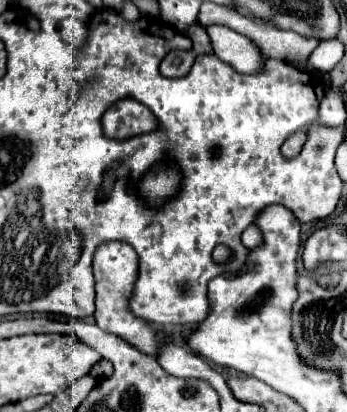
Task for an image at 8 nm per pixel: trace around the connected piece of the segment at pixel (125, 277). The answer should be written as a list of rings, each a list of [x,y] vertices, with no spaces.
[[[105,242],[97,248],[93,258],[93,272],[97,280],[97,310],[95,310],[95,322],[105,332],[113,332],[131,346],[139,348],[139,352],[147,356],[159,356],[163,344],[167,342],[167,334],[163,330],[153,330],[145,320],[133,316],[129,310],[129,302],[133,296],[139,262],[135,256],[135,250],[127,242]]]

